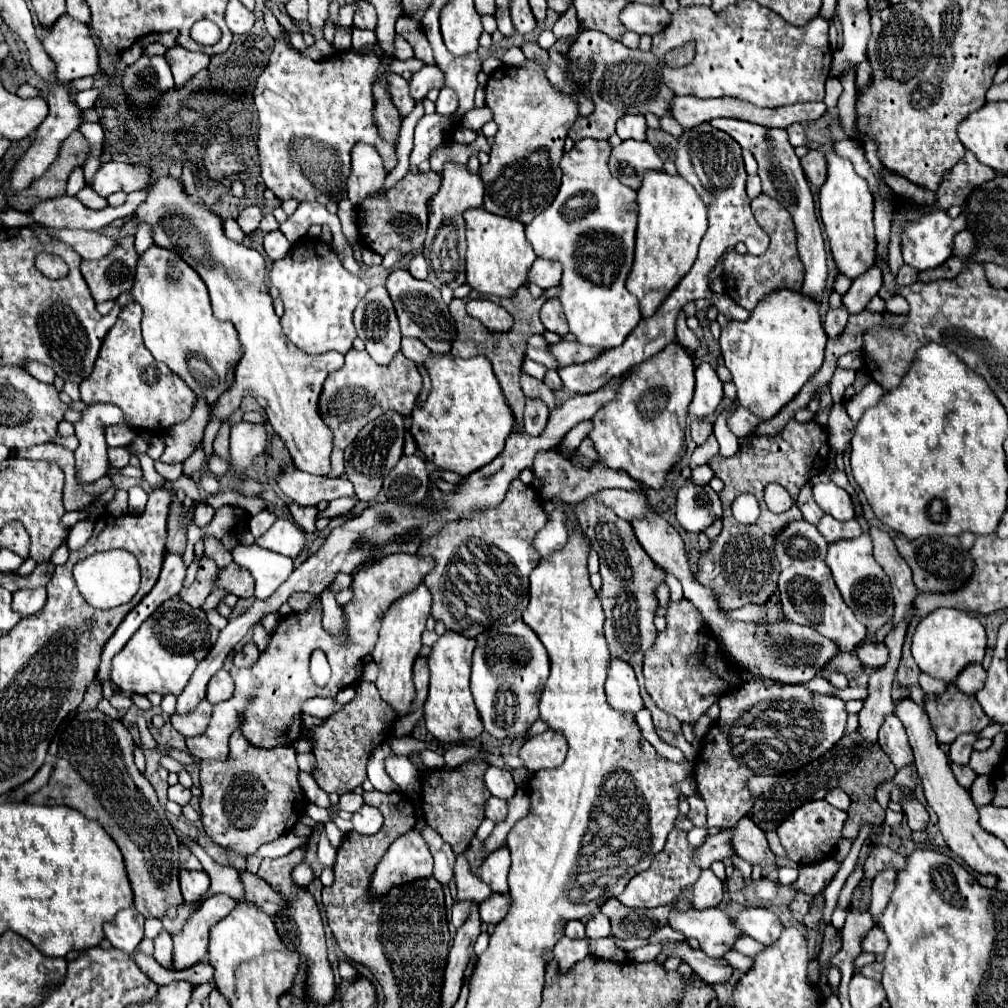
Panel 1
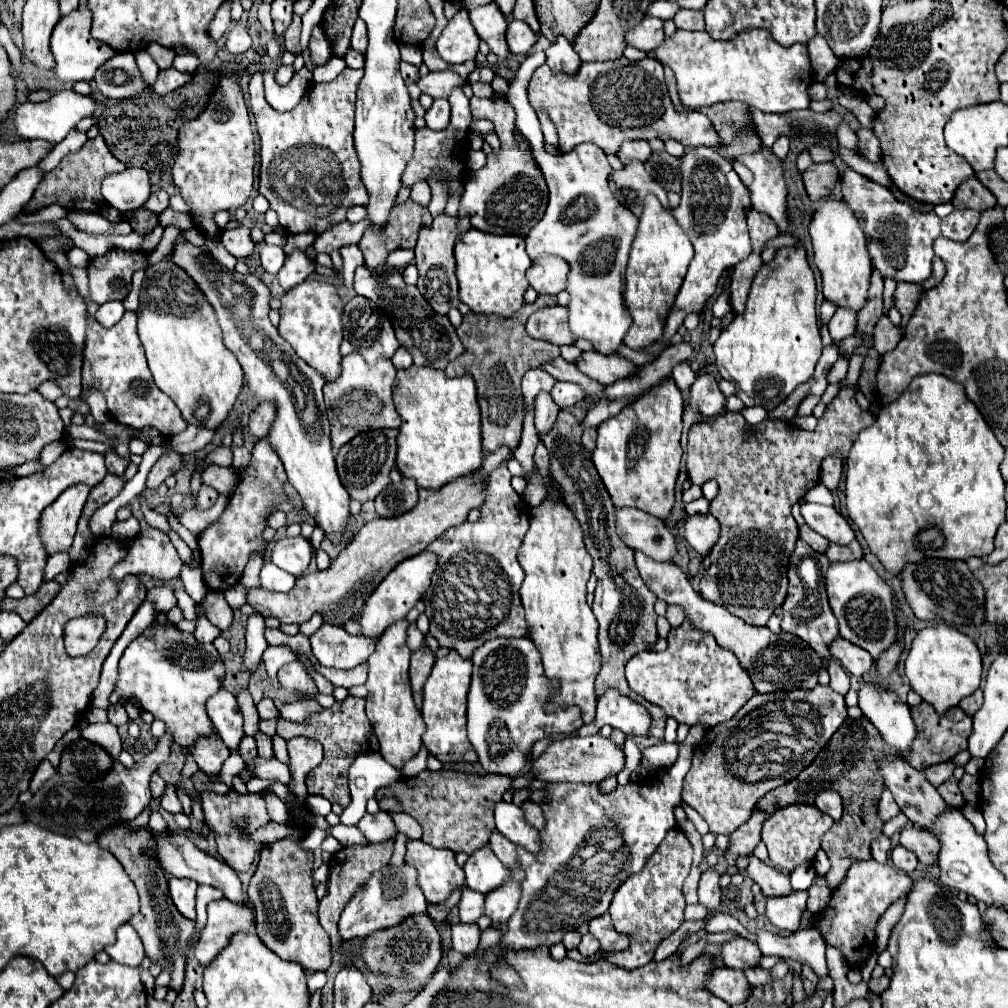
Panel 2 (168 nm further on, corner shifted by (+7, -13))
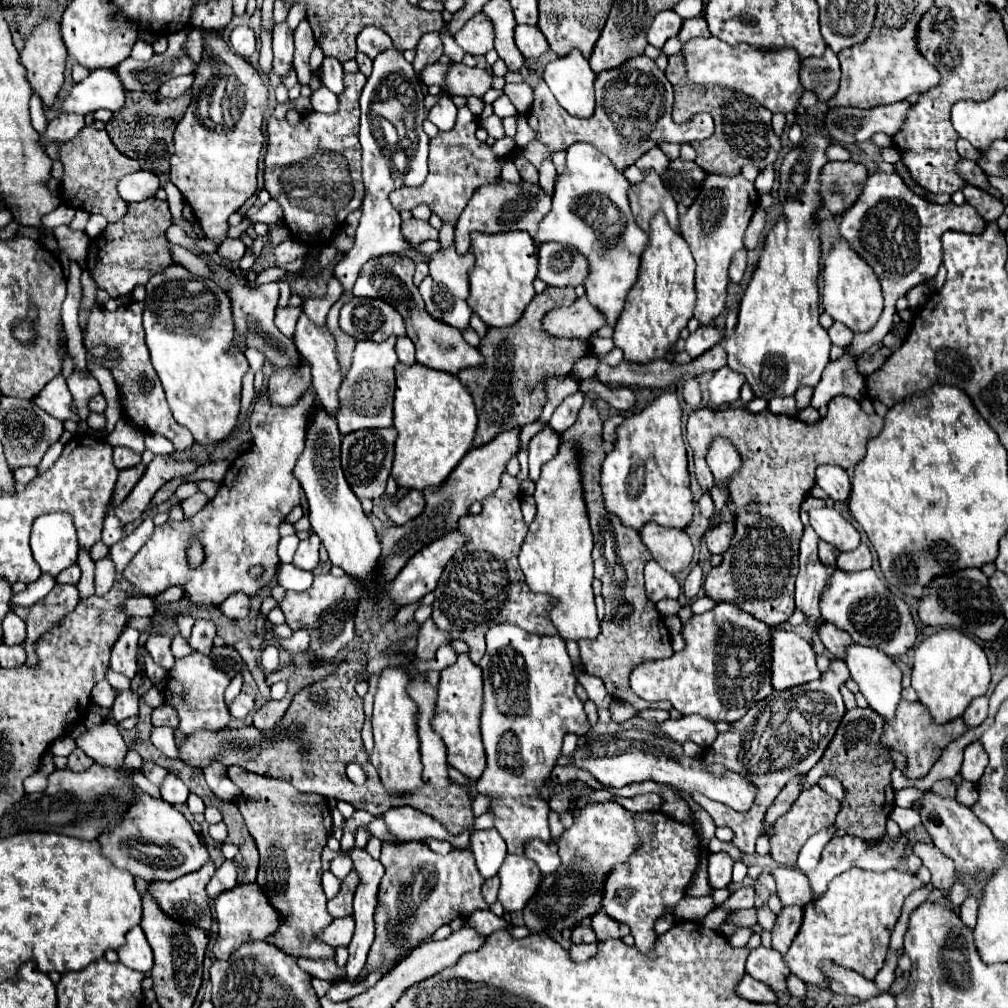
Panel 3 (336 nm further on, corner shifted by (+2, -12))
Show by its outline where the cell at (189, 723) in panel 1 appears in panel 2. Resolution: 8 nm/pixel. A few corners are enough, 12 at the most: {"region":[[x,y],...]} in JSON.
{"region":[[215,730],[199,736],[191,756],[205,774],[217,774],[229,754]]}

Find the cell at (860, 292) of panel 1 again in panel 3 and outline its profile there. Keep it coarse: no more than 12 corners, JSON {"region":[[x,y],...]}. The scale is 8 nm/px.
{"region":[[842,323],[828,329],[832,343],[848,347],[854,333]]}

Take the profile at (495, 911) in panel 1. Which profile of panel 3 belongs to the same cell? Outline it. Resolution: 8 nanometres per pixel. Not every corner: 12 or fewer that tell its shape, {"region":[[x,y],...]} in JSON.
{"region":[[508,855],[498,875],[506,911],[522,911],[542,881],[538,865]]}

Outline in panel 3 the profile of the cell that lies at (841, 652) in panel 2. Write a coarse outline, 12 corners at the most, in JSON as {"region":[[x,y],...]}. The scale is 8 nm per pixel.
{"region":[[820,623],[818,637],[834,655],[844,657],[852,643],[834,623]]}

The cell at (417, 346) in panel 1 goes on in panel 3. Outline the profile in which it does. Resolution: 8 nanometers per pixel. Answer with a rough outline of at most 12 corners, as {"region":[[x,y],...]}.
{"region":[[398,337],[396,353],[404,365],[414,365],[414,343]]}

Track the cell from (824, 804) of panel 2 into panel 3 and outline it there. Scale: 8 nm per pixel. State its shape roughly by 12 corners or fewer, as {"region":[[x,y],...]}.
{"region":[[836,777],[818,781],[828,795],[842,799],[844,787]]}

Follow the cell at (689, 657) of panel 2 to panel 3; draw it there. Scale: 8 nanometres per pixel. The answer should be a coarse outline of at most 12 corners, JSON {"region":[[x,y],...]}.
{"region":[[734,603],[630,675],[646,701],[738,721],[772,687],[772,629]]}

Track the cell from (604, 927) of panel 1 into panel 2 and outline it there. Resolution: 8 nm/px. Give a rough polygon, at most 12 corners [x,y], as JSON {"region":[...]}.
{"region":[[589,932],[583,936],[579,950],[583,956],[599,952],[597,938]]}

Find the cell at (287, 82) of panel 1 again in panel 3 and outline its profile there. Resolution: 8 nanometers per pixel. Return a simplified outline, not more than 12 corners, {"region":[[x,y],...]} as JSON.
{"region":[[362,73],[334,115],[268,117],[264,185],[302,243],[362,207]]}

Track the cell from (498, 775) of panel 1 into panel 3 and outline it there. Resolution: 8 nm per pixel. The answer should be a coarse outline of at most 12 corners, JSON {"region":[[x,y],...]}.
{"region":[[530,841],[526,857],[536,861],[542,875],[560,867],[556,843]]}

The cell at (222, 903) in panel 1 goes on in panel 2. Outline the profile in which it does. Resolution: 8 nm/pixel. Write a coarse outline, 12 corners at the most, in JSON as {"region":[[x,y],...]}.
{"region":[[221,898],[207,906],[209,920],[195,944],[207,966],[229,938],[249,932],[253,910]]}

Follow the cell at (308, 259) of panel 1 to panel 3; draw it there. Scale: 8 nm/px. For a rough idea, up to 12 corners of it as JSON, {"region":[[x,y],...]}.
{"region":[[302,313],[294,343],[312,367],[312,387],[328,415],[342,383],[336,343]]}

